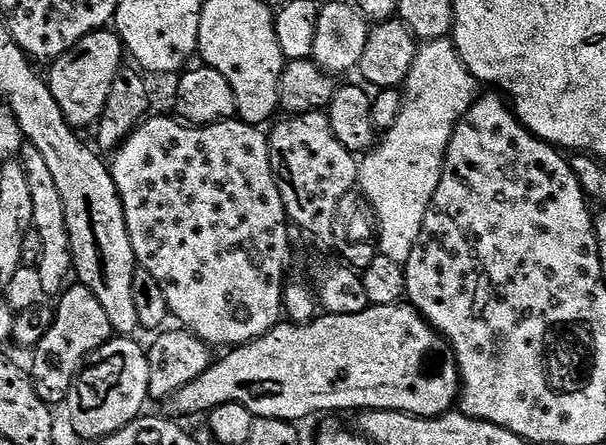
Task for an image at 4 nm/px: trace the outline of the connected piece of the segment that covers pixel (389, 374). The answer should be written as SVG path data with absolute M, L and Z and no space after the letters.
M387 304L386 306L371 306L354 315L333 315L322 313L312 322L282 321L273 330L268 330L263 336L259 336L253 342L246 342L244 346L232 347L228 352L216 359L201 376L195 377L191 383L179 388L171 398L173 404L172 413L177 414L201 414L208 415L210 410L219 408L219 404L243 404L253 413L254 418L274 418L275 420L287 420L300 423L300 418L309 418L312 414L325 414L328 410L353 410L352 412L364 412L366 410L394 410L400 414L414 414L417 418L437 418L441 414L448 414L454 409L461 393L461 371L457 368L457 357L453 354L453 347L421 317L419 311L414 310L409 304Z

